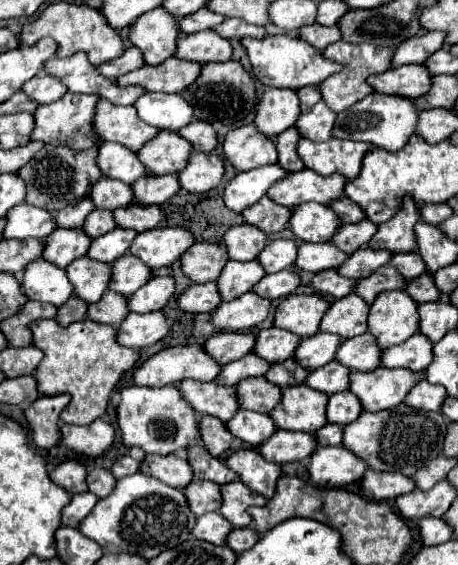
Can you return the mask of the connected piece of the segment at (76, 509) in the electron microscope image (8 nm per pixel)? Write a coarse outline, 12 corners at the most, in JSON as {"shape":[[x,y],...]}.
{"shape":[[93,493],[73,495],[65,511],[61,525],[77,527],[83,517],[95,507]]}

